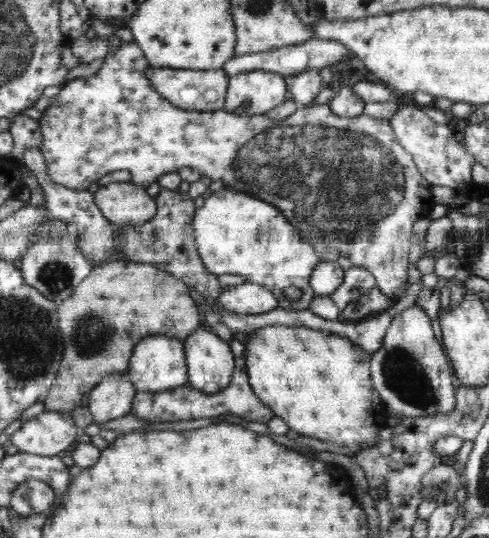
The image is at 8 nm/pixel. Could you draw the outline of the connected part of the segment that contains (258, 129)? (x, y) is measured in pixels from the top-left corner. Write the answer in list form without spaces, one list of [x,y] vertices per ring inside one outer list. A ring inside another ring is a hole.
[[[135,41],[122,42],[116,52],[109,51],[105,55],[105,62],[97,73],[86,79],[76,78],[72,81],[65,81],[60,86],[59,93],[49,98],[49,107],[42,111],[41,118],[38,120],[42,133],[38,151],[43,154],[43,160],[47,163],[47,176],[51,178],[51,181],[55,182],[57,186],[85,191],[89,189],[91,183],[97,182],[109,173],[127,170],[131,172],[131,182],[134,185],[147,189],[151,184],[157,183],[157,179],[163,177],[165,173],[177,172],[181,170],[181,167],[197,169],[197,172],[203,173],[213,182],[223,180],[223,186],[227,189],[249,194],[251,198],[263,200],[275,206],[295,227],[299,236],[306,239],[314,247],[318,255],[321,255],[323,249],[337,249],[339,255],[349,257],[355,267],[365,268],[369,273],[372,273],[376,279],[377,288],[390,300],[401,299],[406,295],[409,287],[406,281],[407,275],[409,275],[409,251],[413,245],[413,225],[419,219],[429,218],[436,203],[431,192],[432,186],[423,179],[411,155],[397,141],[389,120],[380,120],[369,115],[341,117],[331,111],[329,104],[325,105],[324,103],[313,106],[299,105],[295,113],[285,117],[285,119],[279,119],[279,121],[267,119],[264,114],[246,116],[245,114],[231,113],[225,109],[202,112],[198,109],[185,110],[169,103],[152,88],[145,75],[149,66],[151,65],[149,65],[143,50]]]

